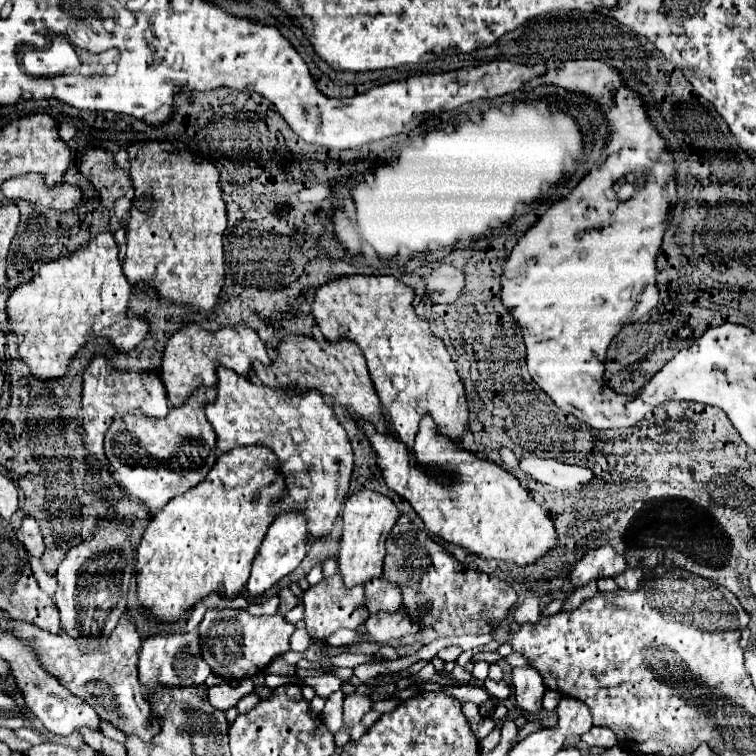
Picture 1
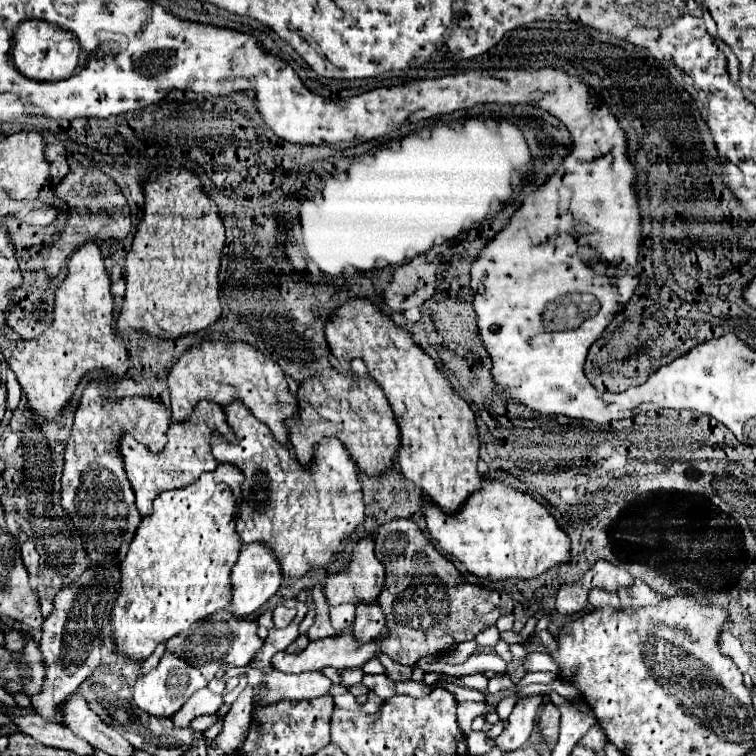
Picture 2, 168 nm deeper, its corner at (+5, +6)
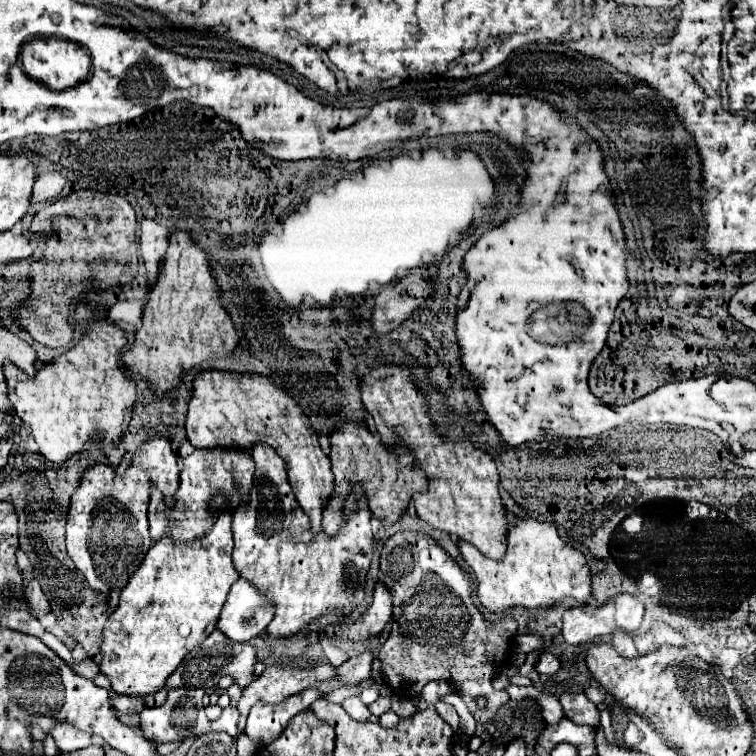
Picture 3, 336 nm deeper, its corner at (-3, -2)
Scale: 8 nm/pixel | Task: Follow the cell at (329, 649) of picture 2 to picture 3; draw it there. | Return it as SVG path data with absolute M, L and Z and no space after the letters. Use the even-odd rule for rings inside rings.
M321 664L311 670L299 670L291 666L269 666L263 670L259 678L255 678L243 690L237 710L243 718L247 718L249 710L257 702L279 704L287 696L307 690L307 684L315 684L315 682L331 680L331 678L335 678L335 668L329 664Z

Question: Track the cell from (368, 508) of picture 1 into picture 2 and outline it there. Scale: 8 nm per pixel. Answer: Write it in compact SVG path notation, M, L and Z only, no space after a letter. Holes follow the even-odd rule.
M367 534L359 542L355 542L347 570L327 574L323 586L327 602L335 606L343 602L357 604L359 600L373 602L377 600L383 582L385 582L385 570L383 564L375 558L373 538L371 534Z

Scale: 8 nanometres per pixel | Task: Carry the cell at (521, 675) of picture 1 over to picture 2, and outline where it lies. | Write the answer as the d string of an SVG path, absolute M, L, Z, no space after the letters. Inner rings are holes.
M535 694L535 696L523 696L517 700L517 704L509 716L509 726L497 738L497 748L501 752L517 750L529 740L531 730L535 728L535 720L541 710L543 698L545 698L545 694Z

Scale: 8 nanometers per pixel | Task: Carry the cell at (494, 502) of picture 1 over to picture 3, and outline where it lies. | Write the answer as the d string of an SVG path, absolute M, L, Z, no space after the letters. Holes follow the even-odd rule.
M513 518L507 532L507 554L501 562L489 560L475 546L465 542L459 542L459 550L477 576L479 602L493 614L515 606L547 610L561 604L567 596L577 598L581 606L589 606L591 602L591 572L587 560L579 550L569 548L559 538L553 524L537 522L533 518Z

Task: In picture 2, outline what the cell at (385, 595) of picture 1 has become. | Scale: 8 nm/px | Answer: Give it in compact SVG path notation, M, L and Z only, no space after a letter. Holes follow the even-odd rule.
M375 600L375 604L357 604L353 634L361 642L369 642L369 640L377 638L383 632L383 628L385 628L383 610L379 608L377 600Z

